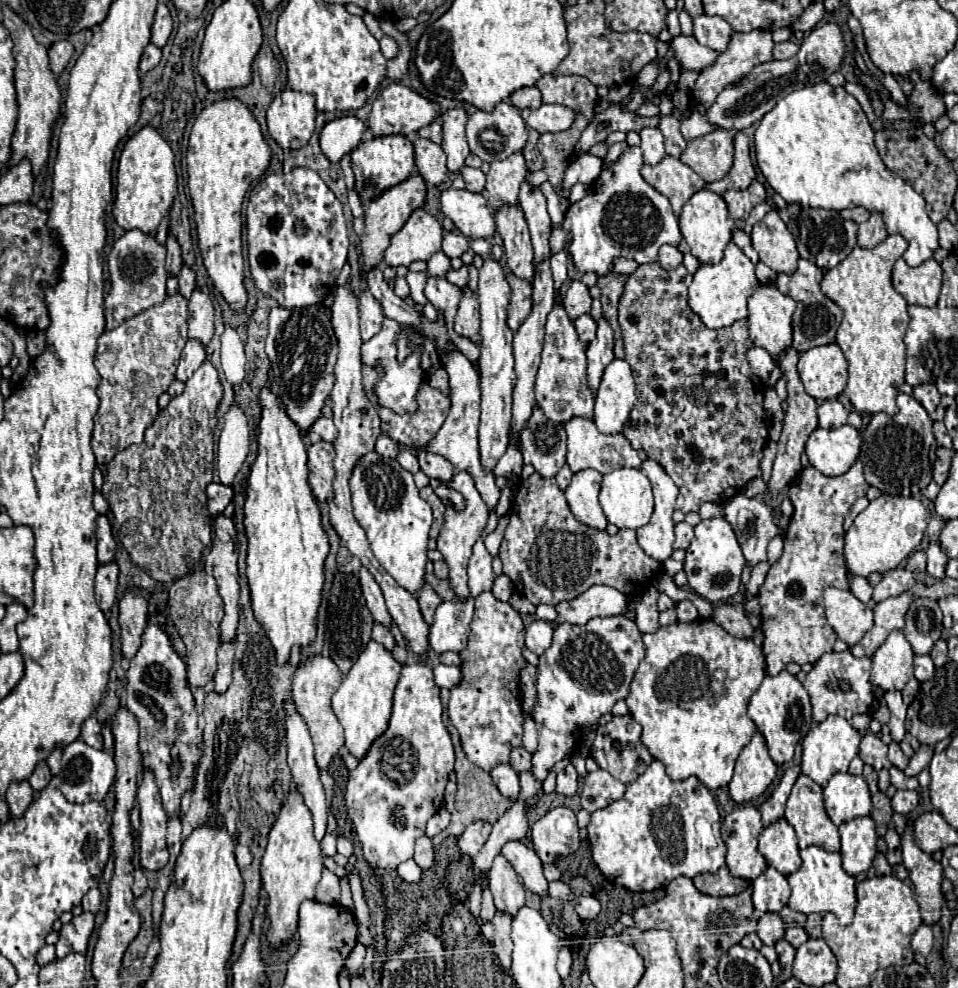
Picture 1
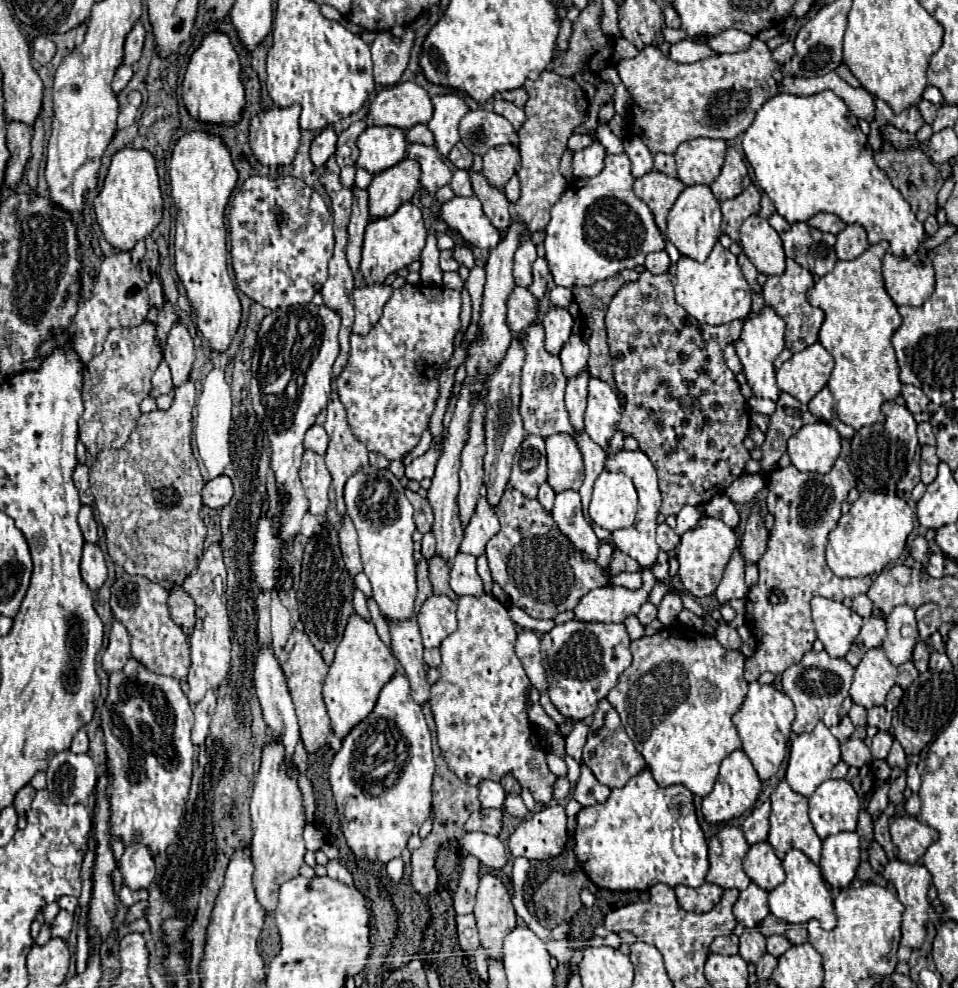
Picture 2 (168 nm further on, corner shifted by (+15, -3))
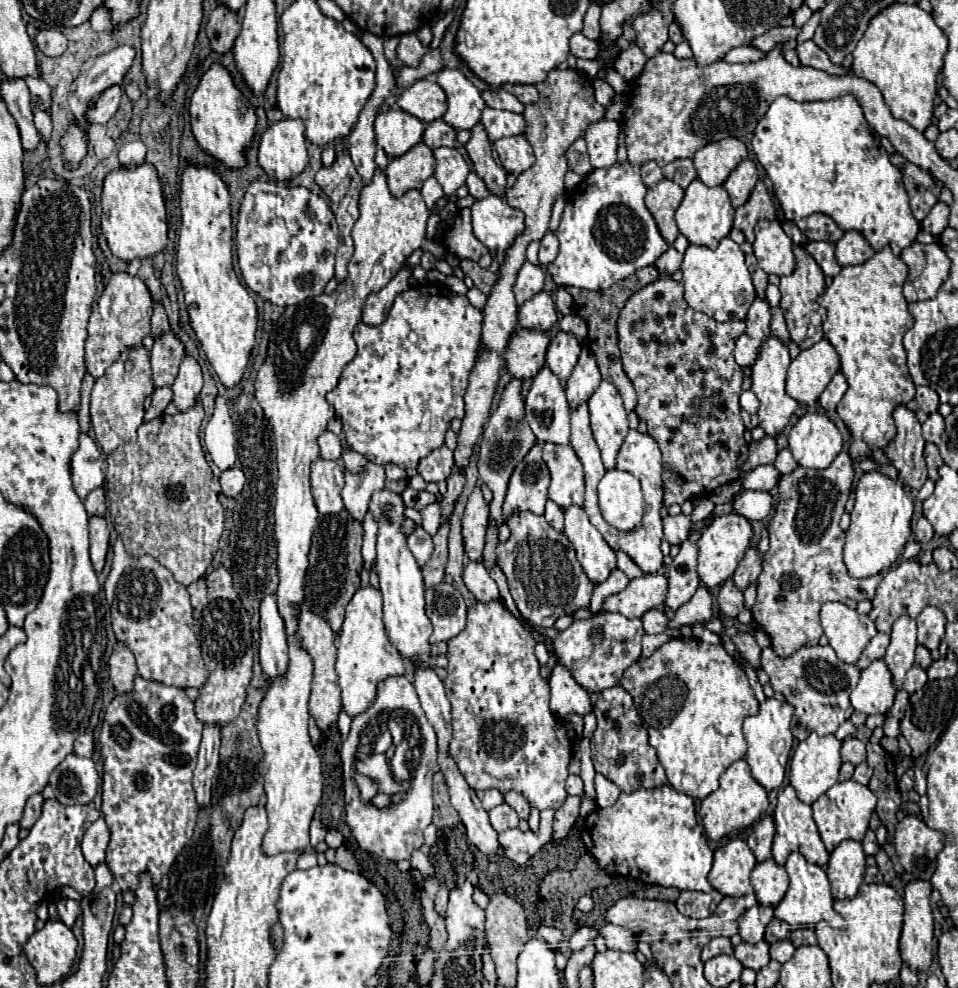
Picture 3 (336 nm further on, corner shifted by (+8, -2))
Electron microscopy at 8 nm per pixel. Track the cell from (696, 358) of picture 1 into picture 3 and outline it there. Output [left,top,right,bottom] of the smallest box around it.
[619,277,747,505]

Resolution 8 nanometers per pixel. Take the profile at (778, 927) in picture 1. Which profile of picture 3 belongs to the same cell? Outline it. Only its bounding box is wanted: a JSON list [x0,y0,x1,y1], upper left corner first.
[733,941,769,971]

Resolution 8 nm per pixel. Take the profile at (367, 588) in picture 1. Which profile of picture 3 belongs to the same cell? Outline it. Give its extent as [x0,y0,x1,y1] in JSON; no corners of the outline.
[343,461,387,521]

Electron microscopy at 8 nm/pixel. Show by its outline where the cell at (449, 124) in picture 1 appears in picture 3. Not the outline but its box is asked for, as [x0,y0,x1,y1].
[437,67,485,129]

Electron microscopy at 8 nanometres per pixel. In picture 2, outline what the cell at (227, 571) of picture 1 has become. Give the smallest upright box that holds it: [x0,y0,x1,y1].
[184,544,230,704]

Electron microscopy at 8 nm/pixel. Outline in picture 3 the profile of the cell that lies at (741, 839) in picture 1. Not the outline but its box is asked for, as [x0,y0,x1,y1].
[709,839,755,897]

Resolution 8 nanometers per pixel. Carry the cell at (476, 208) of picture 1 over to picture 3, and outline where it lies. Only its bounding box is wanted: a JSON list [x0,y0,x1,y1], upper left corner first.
[471,195,525,253]

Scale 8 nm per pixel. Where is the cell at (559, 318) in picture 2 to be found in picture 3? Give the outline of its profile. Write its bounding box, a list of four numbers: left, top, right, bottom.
[547,331,581,387]

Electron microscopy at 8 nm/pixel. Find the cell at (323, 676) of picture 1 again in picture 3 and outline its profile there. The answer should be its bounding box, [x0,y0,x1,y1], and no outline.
[299,611,341,731]

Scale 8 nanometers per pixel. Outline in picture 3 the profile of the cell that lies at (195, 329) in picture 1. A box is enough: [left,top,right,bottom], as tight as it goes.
[173,355,203,411]

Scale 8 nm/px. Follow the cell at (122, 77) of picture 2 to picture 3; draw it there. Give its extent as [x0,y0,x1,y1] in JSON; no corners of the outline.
[85,85,121,125]

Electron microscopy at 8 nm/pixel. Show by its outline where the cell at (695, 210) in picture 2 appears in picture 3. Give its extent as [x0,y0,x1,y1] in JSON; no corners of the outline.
[675,179,735,249]

